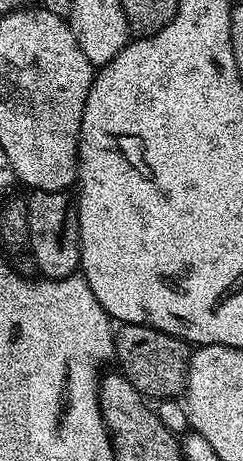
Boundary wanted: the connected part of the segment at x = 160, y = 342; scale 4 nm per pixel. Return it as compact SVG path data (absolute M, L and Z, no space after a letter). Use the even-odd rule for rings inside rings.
M123 324L118 327L115 336L114 357L117 362L119 358L118 369L123 377L130 380L148 399L175 400L184 393L187 384L189 346L183 339L174 338L164 330L154 330L152 326Z

